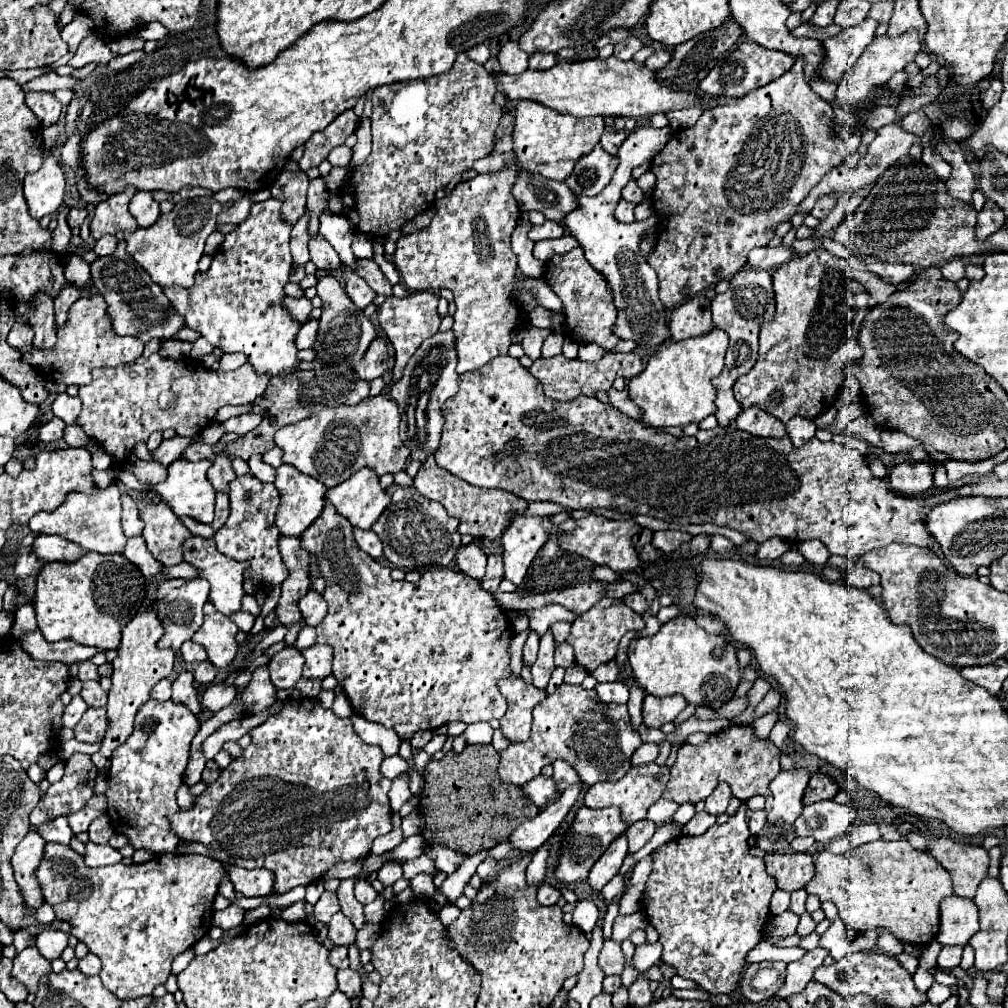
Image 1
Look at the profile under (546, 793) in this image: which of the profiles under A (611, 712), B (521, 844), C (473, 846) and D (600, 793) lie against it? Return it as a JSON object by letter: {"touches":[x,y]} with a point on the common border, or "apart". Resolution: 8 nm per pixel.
{"A":{"touches":[531,779]},"B":{"touches":[551,801]},"C":{"touches":[529,798]},"D":"apart"}

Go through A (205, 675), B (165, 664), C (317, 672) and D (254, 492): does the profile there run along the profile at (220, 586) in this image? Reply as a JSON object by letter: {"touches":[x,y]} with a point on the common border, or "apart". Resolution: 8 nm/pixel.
{"A":"apart","B":"apart","C":"apart","D":{"touches":[230,557]}}

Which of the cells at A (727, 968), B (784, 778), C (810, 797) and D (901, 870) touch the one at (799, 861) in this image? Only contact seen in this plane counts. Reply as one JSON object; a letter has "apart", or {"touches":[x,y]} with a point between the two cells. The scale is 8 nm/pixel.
{"A":{"touches":[769,874]},"B":{"touches":[776,853]},"C":"apart","D":{"touches":[814,870]}}

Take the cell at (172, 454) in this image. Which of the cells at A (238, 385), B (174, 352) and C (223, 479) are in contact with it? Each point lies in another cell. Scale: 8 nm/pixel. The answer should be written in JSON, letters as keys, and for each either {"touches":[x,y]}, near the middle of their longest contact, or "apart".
{"A":{"touches":[184,436]},"B":"apart","C":"apart"}

